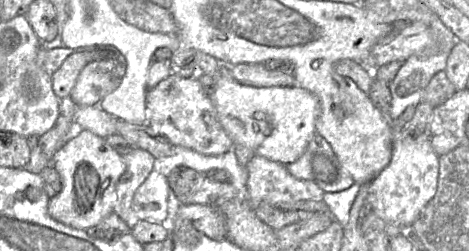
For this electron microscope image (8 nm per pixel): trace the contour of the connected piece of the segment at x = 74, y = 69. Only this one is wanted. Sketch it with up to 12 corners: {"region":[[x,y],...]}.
{"region":[[90,51],[68,56],[51,74],[59,99],[69,97]]}

